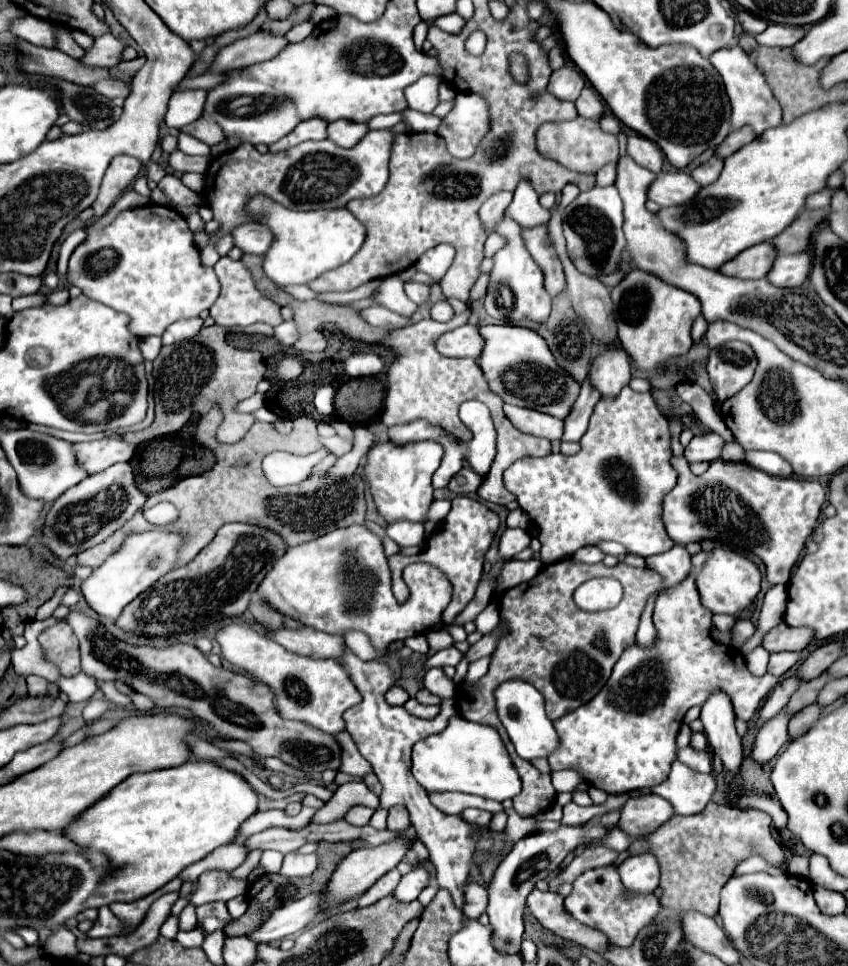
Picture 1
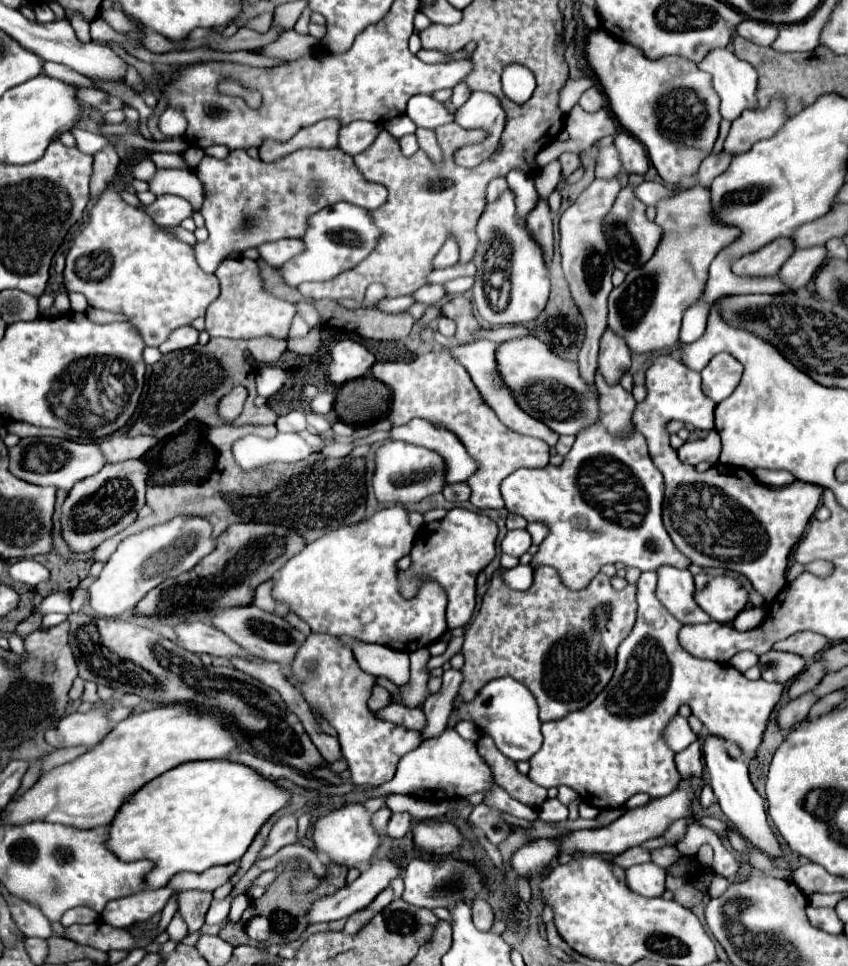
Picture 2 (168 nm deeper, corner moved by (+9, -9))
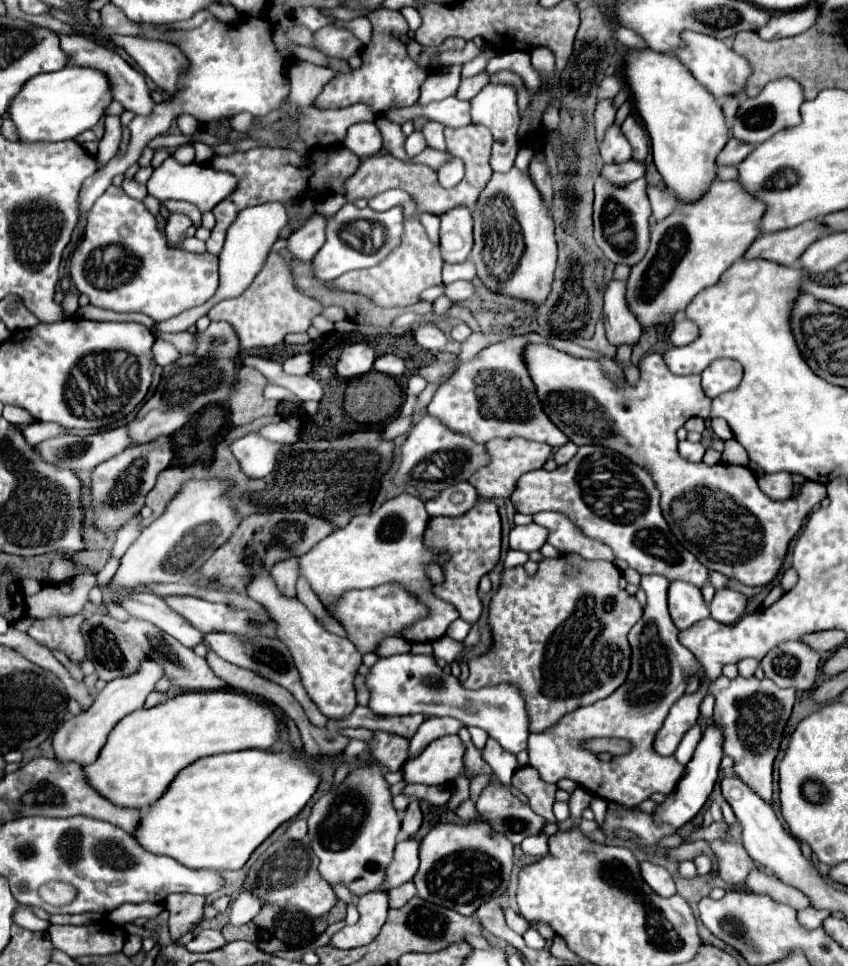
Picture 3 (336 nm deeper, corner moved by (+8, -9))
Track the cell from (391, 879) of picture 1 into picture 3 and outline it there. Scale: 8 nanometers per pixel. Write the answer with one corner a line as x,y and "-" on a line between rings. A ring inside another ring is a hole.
373,891
359,897
357,911
359,911
359,921
355,925
345,925
339,933
335,933
331,945
339,949
353,949
371,943
377,937
381,925
385,923
389,911
387,893

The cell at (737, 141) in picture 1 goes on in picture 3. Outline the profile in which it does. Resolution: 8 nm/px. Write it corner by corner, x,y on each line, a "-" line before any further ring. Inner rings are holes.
789,77
771,81
755,99
743,99
743,103
737,109
733,137
743,143
751,143
751,145
763,143
769,137
773,137
777,131
795,127
801,123
801,117
799,117
801,103
803,103
803,93
801,93
801,85
797,81
793,81

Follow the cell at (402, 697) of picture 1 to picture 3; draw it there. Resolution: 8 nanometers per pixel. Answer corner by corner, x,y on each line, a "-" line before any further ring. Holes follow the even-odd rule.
357,674
354,681
354,686
357,693
357,701
359,705
367,705
369,703
369,691
367,691
367,685
365,685
365,677

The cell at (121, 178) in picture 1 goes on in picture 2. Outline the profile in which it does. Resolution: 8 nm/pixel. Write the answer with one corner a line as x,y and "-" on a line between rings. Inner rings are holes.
106,145
104,149
100,149
94,155
94,173
90,179
90,197
92,199
96,199
106,189
106,185
112,181
118,163
120,163
120,159
112,145

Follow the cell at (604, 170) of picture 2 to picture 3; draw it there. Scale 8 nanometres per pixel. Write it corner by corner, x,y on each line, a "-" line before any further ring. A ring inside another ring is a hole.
611,125
605,133
601,143
601,157
605,163
623,163
631,159
631,145
617,125

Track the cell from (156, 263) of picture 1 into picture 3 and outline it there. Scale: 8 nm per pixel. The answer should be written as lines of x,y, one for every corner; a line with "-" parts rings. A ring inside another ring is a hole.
111,185
91,207
83,241
71,255
71,281
79,293
85,293
91,305
117,313
145,313
153,321
171,319
191,307
209,301
219,285
217,257
211,253
189,253
179,247
169,247
157,229
157,217
151,215
141,201
131,199
121,187

